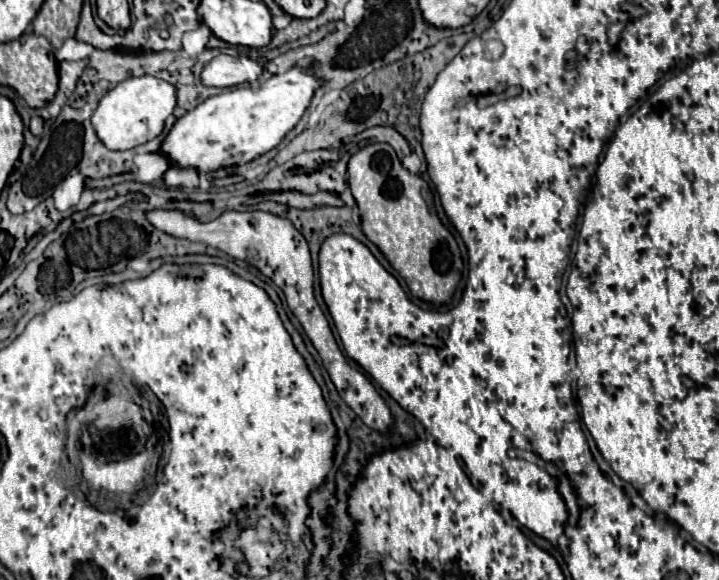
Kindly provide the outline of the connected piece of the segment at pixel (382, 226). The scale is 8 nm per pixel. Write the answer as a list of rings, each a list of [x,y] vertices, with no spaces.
[[[386,142],[368,144],[348,162],[348,186],[358,204],[362,230],[406,280],[410,292],[426,302],[448,302],[462,276],[460,248],[440,222],[428,184],[404,170],[394,148]]]

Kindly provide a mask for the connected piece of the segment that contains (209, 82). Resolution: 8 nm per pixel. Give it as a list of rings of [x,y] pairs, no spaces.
[[[218,54],[212,58],[204,70],[202,70],[202,82],[204,86],[216,86],[216,88],[230,88],[244,82],[256,82],[262,74],[262,66],[246,56],[228,56]]]

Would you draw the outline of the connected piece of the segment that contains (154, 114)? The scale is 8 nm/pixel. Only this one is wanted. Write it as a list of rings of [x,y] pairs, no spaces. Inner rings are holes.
[[[132,76],[120,82],[118,86],[114,86],[100,100],[92,116],[92,126],[106,148],[112,148],[112,150],[136,148],[162,134],[164,122],[174,112],[176,104],[178,104],[176,88],[170,82],[160,80],[156,76]]]

